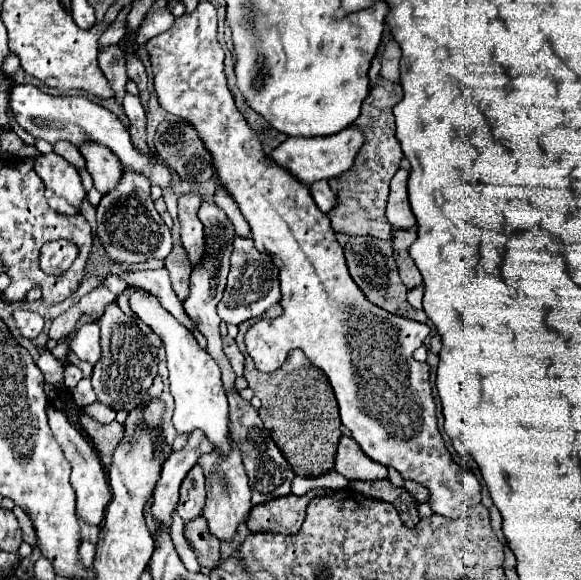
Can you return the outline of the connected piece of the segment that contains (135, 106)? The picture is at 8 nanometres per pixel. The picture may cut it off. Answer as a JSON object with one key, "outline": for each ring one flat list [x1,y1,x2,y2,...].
{"outline":[[127,92,125,98,123,98,123,108,125,108,125,112,127,112,129,120,131,120,129,130,133,134,135,146,139,150,143,150,143,152,149,150,147,148,147,142,145,142,145,108,143,108,139,96,133,96,133,94]]}

